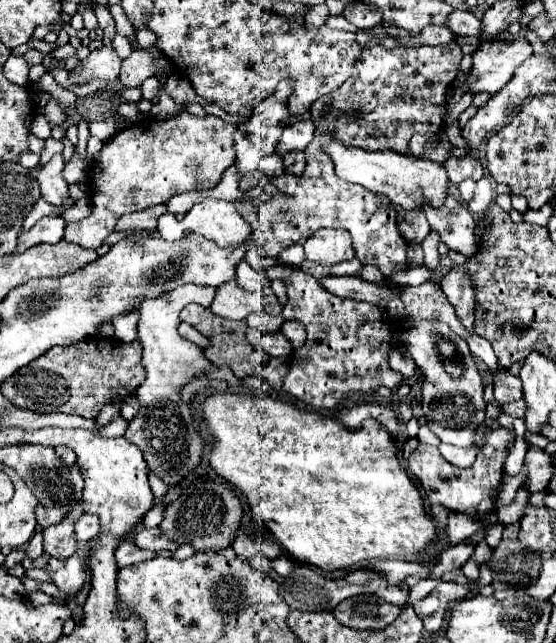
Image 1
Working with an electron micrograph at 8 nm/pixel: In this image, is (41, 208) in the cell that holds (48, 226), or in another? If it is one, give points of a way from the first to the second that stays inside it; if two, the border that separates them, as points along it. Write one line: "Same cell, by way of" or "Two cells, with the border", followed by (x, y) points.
Two cells, with the border (22, 232), (31, 229), (39, 219), (53, 214)

